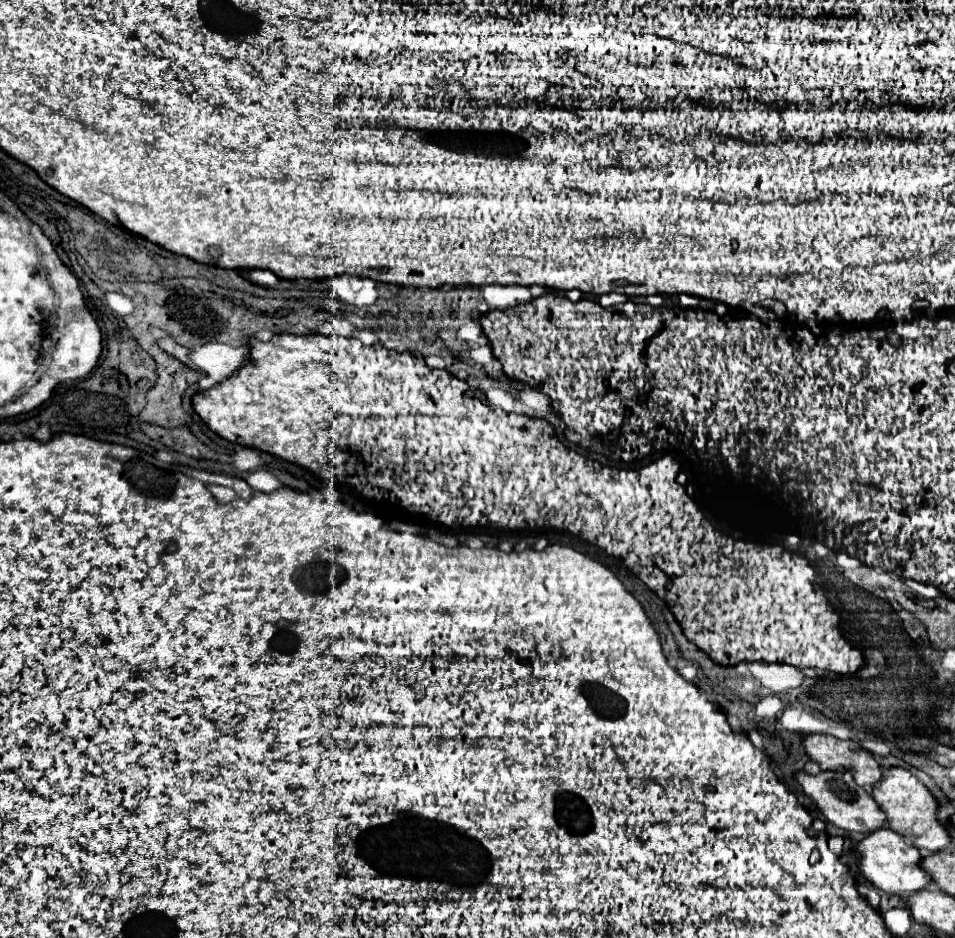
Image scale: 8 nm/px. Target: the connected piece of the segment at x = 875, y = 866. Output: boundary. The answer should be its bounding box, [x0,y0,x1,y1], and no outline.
[854,829,932,897]

